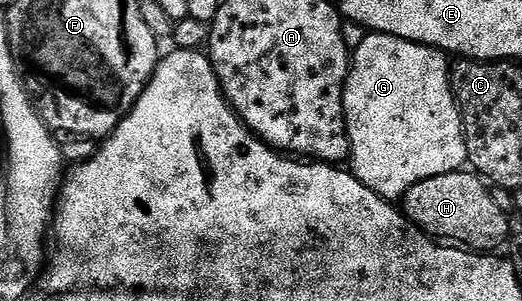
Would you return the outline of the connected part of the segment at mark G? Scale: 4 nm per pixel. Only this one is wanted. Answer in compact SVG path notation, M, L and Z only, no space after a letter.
M367 32L364 44L352 51L350 78L347 79L344 87L346 134L350 140L348 165L355 179L360 183L364 183L364 187L368 187L368 191L380 195L388 202L398 203L405 197L409 189L416 187L416 183L420 183L424 179L436 179L436 175L448 175L449 173L459 172L467 164L466 136L462 134L462 116L458 110L458 100L454 98L454 89L450 85L451 68L452 65L448 60L447 54L440 52L439 49L433 49L420 43L412 43L408 39L400 39L392 36L390 33Z

